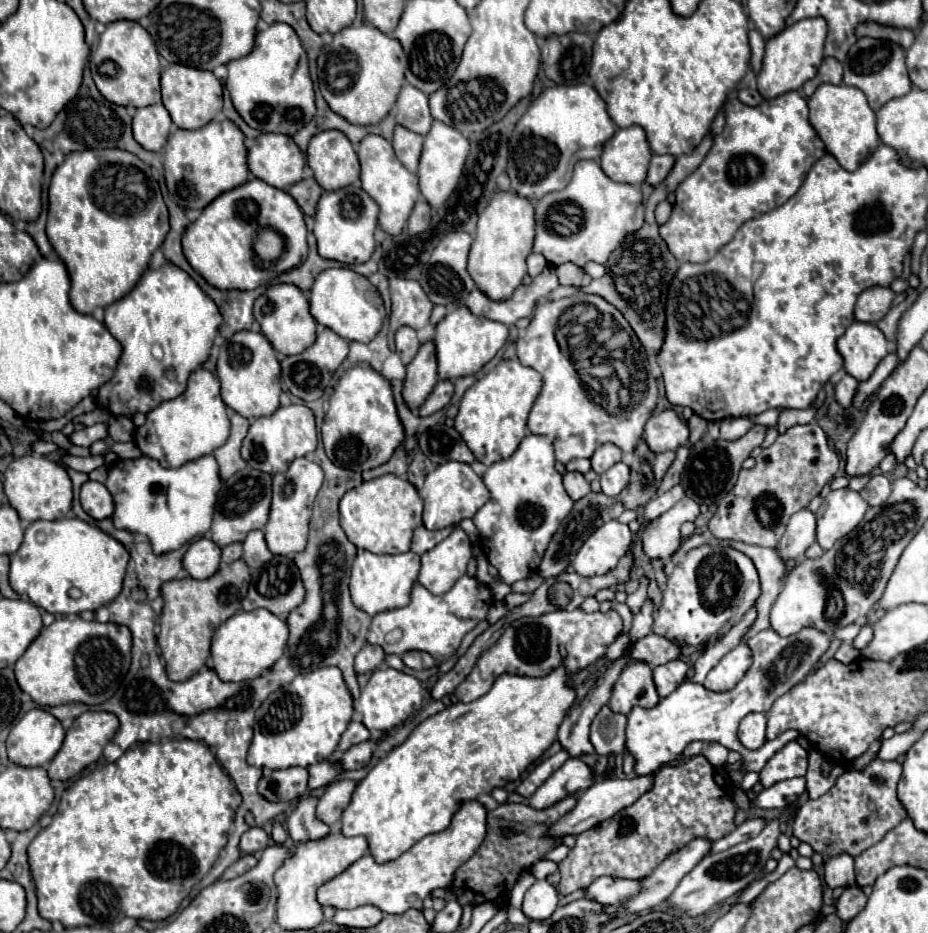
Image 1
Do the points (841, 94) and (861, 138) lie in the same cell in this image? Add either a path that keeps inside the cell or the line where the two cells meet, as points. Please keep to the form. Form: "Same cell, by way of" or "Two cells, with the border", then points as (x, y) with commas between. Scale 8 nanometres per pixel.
Same cell, by way of (869, 114)

